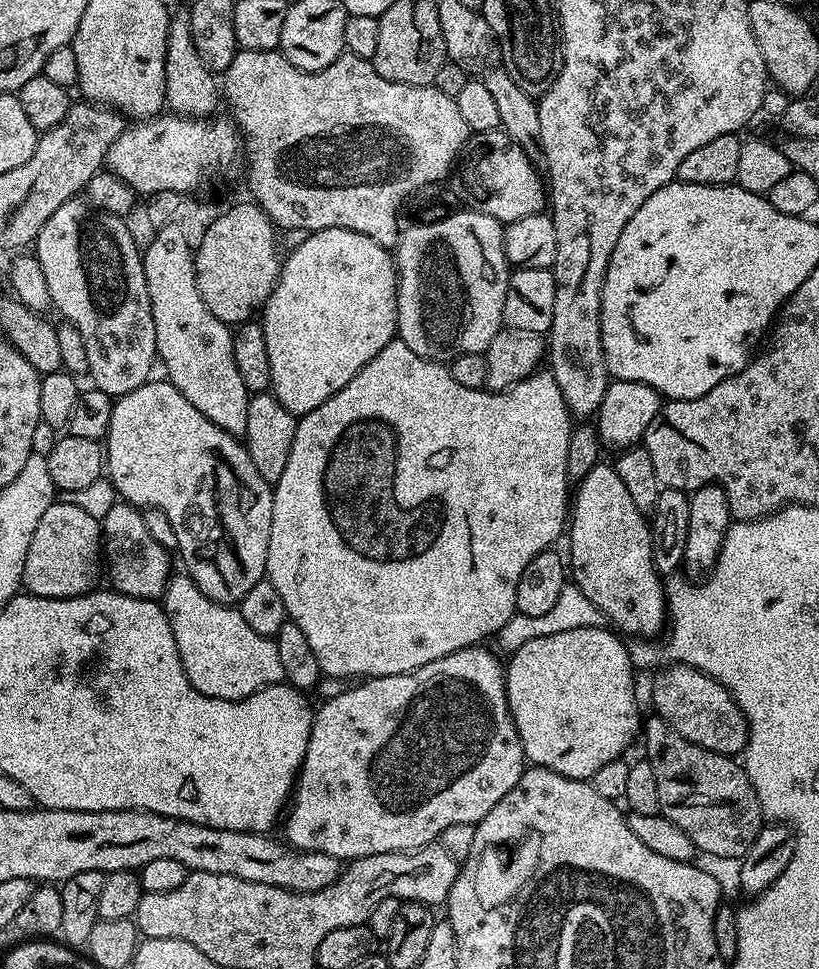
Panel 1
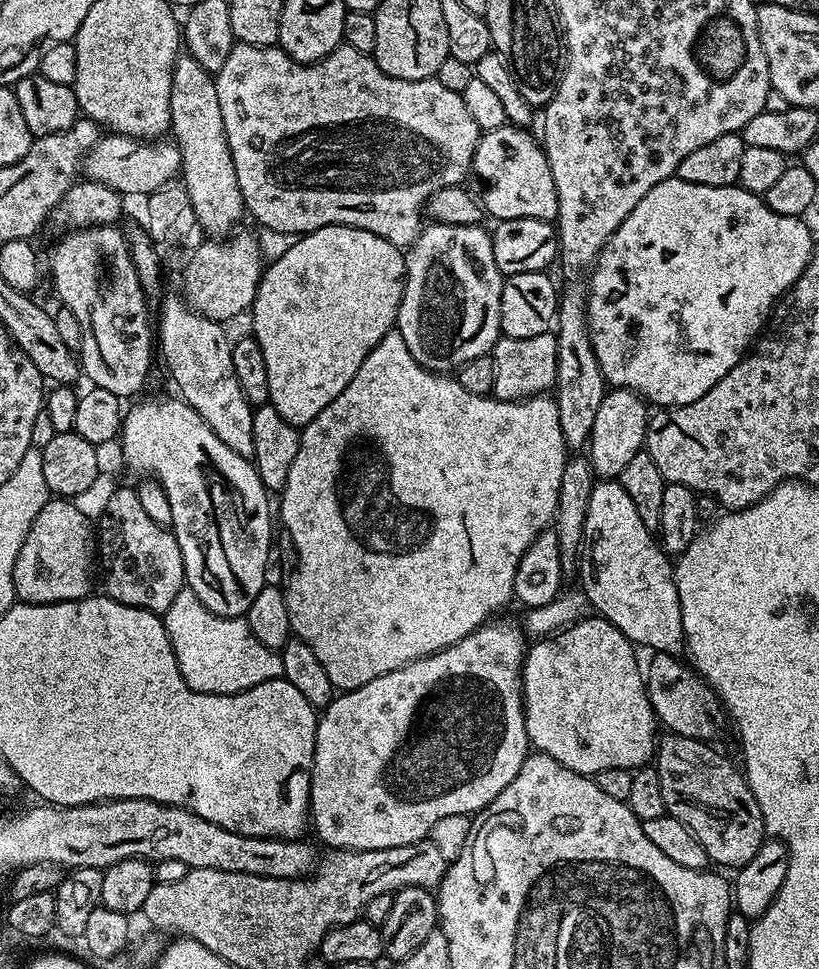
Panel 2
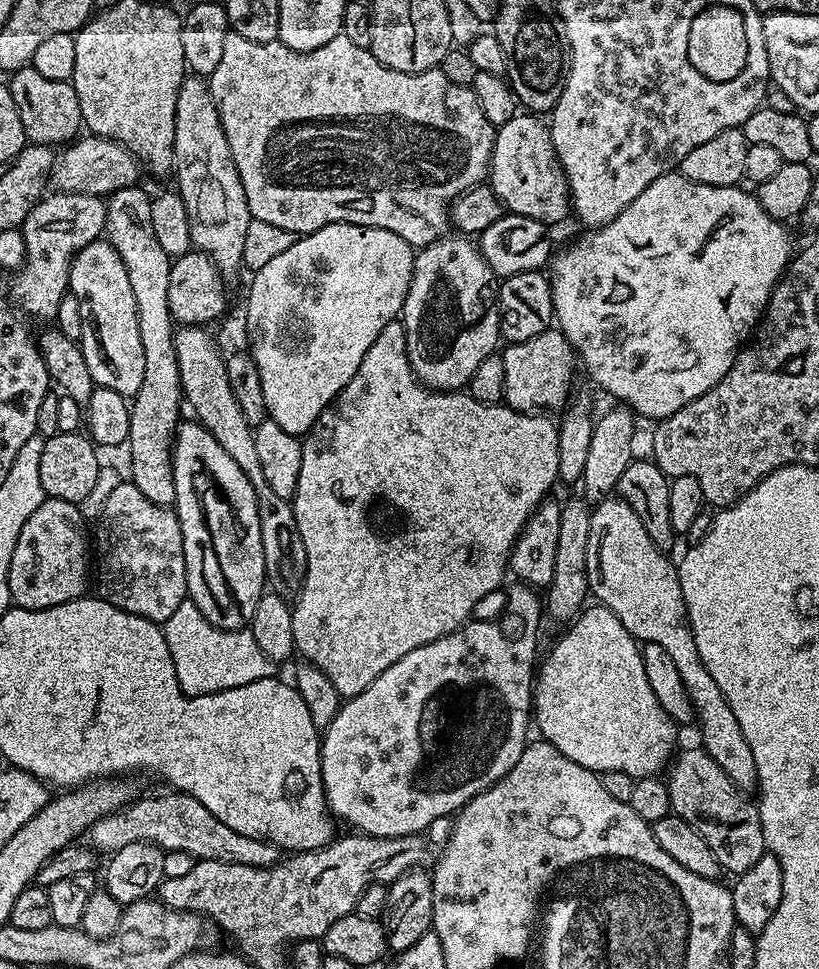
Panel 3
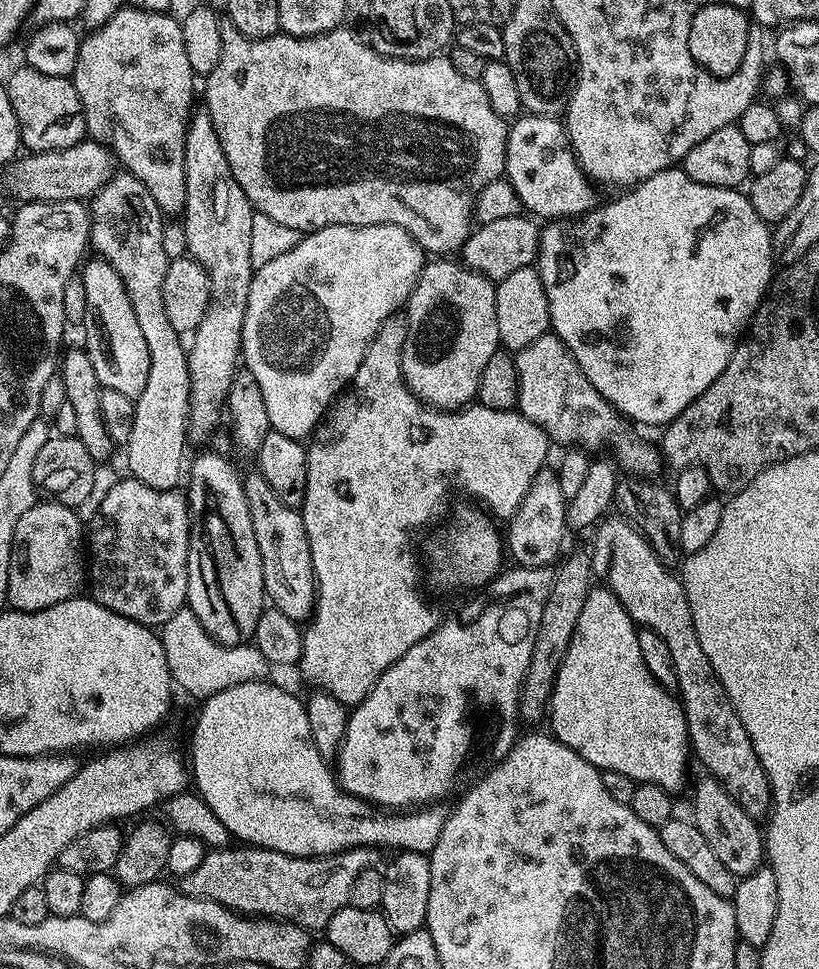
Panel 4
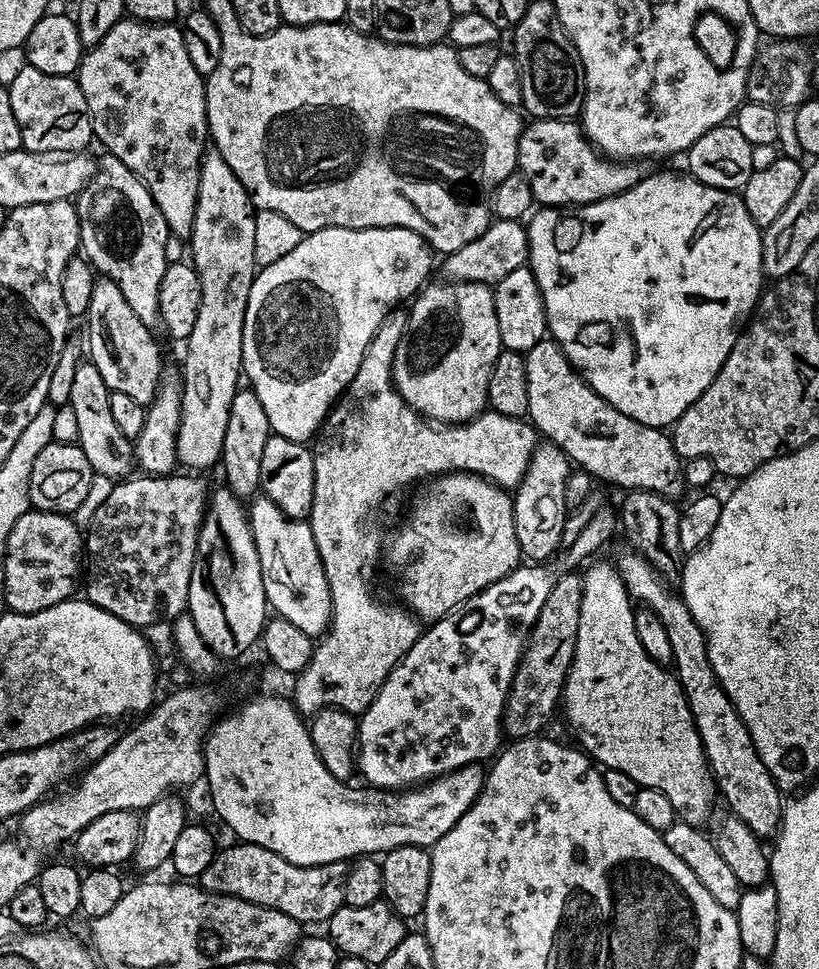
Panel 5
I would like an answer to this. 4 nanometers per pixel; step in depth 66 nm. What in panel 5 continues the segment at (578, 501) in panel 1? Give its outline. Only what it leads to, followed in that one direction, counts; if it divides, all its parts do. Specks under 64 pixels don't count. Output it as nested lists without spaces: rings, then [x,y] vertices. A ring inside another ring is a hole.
[[[627,550],[614,560],[616,571],[624,583],[628,595],[637,605],[649,608],[666,626],[670,637],[674,675],[679,680],[694,718],[694,726],[702,738],[704,753],[708,759],[708,769],[716,781],[719,795],[733,812],[754,834],[761,838],[775,837],[780,830],[784,798],[776,785],[776,777],[770,774],[767,763],[760,757],[760,749],[750,738],[750,730],[734,710],[730,698],[722,690],[714,670],[710,666],[706,638],[698,626],[696,617],[690,614],[683,595],[671,592],[669,585],[657,576],[656,569],[646,562],[646,558],[635,550]]]

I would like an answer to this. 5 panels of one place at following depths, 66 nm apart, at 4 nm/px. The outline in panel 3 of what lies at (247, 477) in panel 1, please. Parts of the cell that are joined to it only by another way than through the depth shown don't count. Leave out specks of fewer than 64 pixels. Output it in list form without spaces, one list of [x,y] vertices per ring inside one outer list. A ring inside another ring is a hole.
[[[198,422],[179,425],[172,445],[172,473],[174,474],[174,511],[182,526],[184,557],[188,571],[188,596],[206,614],[214,626],[222,630],[239,632],[247,629],[254,618],[254,610],[266,591],[262,530],[258,516],[258,498],[250,478],[242,474],[238,462],[218,446],[214,434],[210,434]]]

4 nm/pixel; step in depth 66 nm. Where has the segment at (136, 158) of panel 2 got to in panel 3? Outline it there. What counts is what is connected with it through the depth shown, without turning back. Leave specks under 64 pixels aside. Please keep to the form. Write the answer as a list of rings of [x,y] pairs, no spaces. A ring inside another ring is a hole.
[[[81,135],[71,141],[64,151],[57,155],[52,164],[50,184],[57,192],[90,194],[107,198],[118,190],[133,187],[139,181],[136,179],[139,178],[140,172],[142,173],[140,161],[132,155],[130,150],[126,150],[121,144],[116,144],[101,136]]]

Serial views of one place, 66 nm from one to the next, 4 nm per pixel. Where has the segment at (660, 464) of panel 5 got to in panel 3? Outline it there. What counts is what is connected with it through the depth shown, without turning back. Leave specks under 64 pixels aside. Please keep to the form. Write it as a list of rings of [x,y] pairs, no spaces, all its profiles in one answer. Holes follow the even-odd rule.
[[[559,327],[547,328],[526,342],[508,344],[502,352],[502,366],[506,369],[503,403],[516,412],[563,409],[566,404],[564,395],[572,388],[572,375],[578,372],[578,358],[572,344],[564,337]]]

